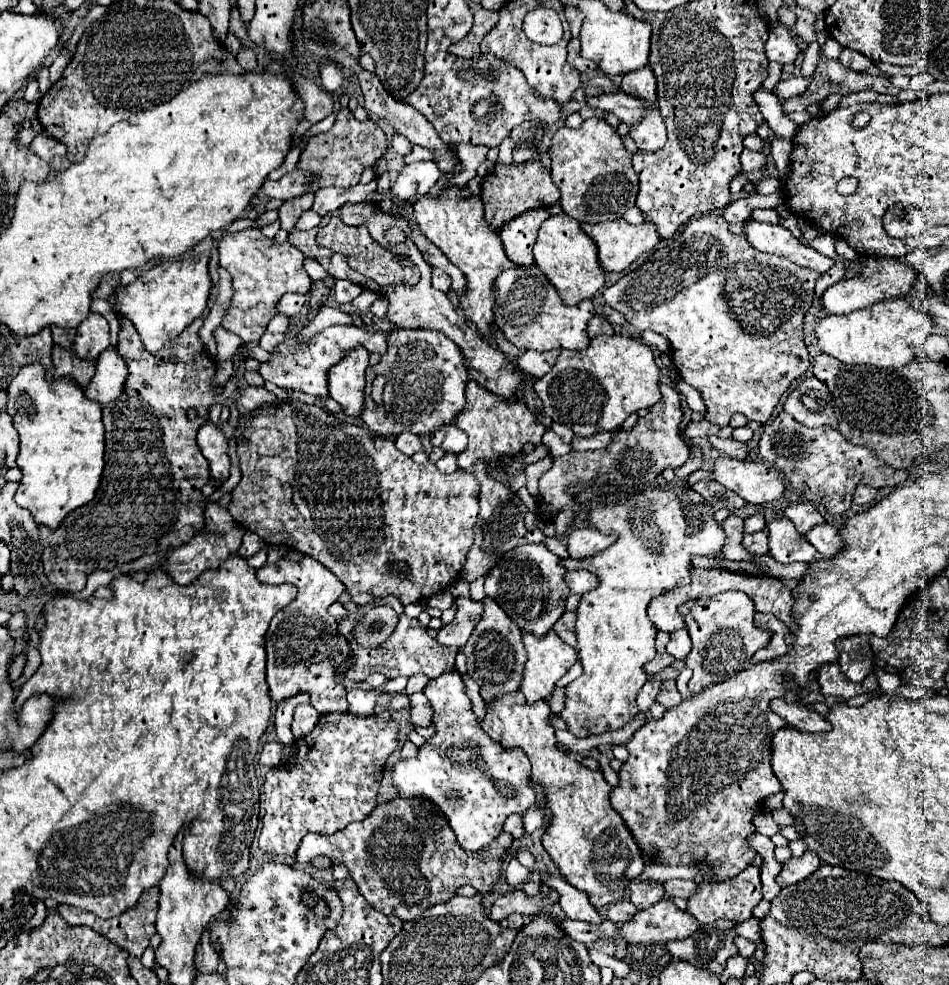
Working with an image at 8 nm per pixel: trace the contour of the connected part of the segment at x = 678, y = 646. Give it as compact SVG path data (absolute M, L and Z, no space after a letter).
M677 630L671 634L671 642L665 648L671 656L675 656L677 660L685 660L687 654L691 652L691 638L687 634L687 630Z

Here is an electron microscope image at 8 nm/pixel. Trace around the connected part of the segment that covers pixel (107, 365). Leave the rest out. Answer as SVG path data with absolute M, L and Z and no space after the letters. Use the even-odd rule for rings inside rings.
M107 348L99 356L97 370L91 378L91 386L85 390L85 398L99 402L101 408L105 408L109 402L121 398L127 374L127 366L117 354L117 348Z

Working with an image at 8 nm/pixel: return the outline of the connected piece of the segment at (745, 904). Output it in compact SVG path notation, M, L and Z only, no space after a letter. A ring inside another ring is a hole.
M747 866L741 872L741 884L709 884L709 882L701 882L699 892L689 898L687 912L693 914L701 924L709 924L709 922L715 922L719 918L745 922L747 918L751 918L751 912L759 902L761 902L759 868L757 866Z

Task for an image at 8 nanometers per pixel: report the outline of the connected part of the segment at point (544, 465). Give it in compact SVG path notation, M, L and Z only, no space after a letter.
M545 456L543 460L539 460L539 462L535 462L535 464L529 464L529 466L525 468L527 488L531 490L533 496L537 496L537 482L539 482L539 478L541 478L551 466L553 466L553 458L551 458L551 456Z

